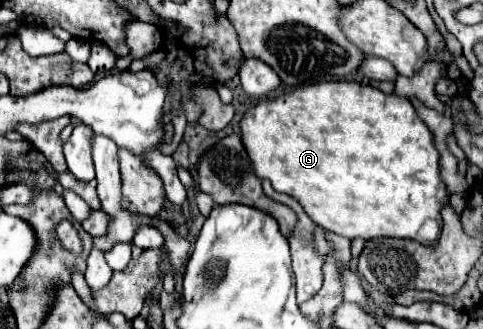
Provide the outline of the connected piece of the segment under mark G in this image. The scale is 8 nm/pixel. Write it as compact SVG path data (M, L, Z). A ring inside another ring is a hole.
M323 80L317 84L309 84L309 86L299 86L287 94L277 96L277 98L265 98L259 104L255 104L253 108L249 108L243 114L239 128L241 128L239 136L241 136L241 142L247 150L247 154L249 154L253 174L261 180L269 180L277 192L297 198L297 202L303 206L305 214L309 214L309 218L317 226L321 226L323 230L335 232L339 236L345 236L349 240L353 240L353 238L371 240L371 238L383 238L383 236L417 238L417 232L423 226L423 222L431 216L439 216L439 210L445 202L447 188L445 188L443 180L439 178L439 152L433 146L433 134L423 124L423 120L417 116L415 108L411 106L411 102L407 98L401 98L395 94L383 94L379 88L375 88L371 84L363 86L359 82L347 82L347 80Z

